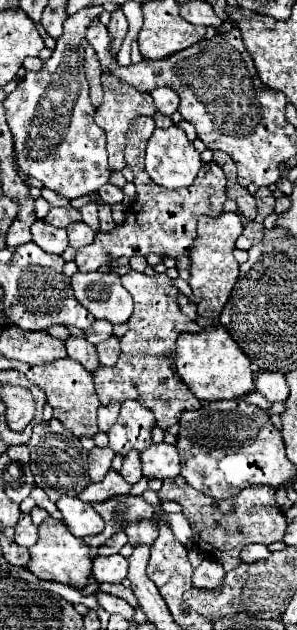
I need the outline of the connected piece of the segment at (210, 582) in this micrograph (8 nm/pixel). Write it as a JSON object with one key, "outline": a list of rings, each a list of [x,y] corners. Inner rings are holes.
{"outline":[[[203,560],[193,572],[193,586],[205,590],[221,590],[223,588],[225,570],[215,560]]]}

